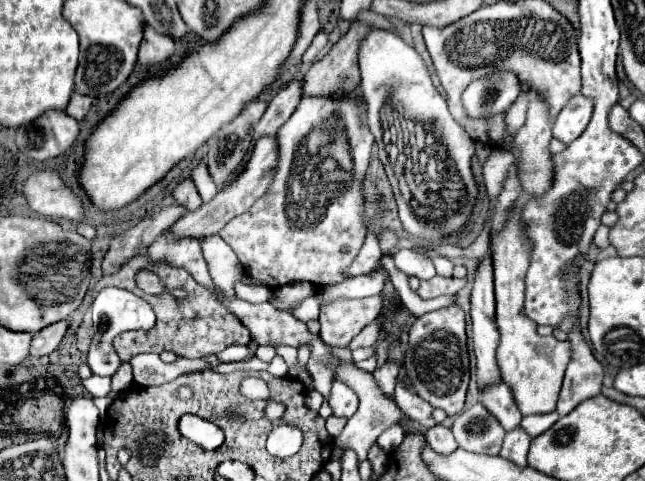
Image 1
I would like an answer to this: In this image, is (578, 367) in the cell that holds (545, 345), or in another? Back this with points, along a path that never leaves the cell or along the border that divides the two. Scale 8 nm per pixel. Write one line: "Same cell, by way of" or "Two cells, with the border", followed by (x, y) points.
Two cells, with the border (556, 411), (556, 403), (562, 388), (564, 375), (567, 366), (571, 361), (572, 356), (572, 344), (569, 341), (567, 341)

